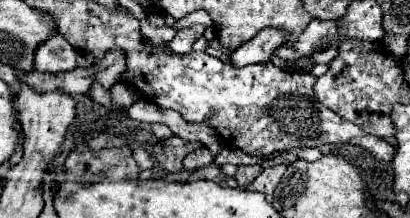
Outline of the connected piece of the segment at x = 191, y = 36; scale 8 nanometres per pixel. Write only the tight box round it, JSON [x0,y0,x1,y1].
[168,24,204,54]

